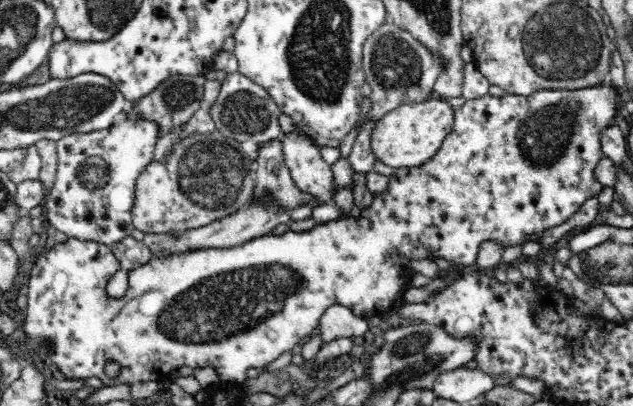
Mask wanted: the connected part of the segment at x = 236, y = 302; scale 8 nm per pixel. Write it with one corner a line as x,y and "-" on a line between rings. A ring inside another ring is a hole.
596,86
574,91
537,91
529,96
506,94
502,97
493,97
486,94
480,99
469,99
455,111
454,126
452,132
446,135
440,151
421,167
402,168
395,170
389,176
388,191
382,195
374,196
371,206
361,211
360,219
338,218
325,224
314,226
307,232
294,232
288,230
282,235
266,234
258,239
252,239
240,247
232,249
206,249
206,251
190,251
184,255
170,255
170,257
153,257
146,265
128,270
129,288
124,296
114,298
108,296
106,284
109,277
116,271
122,269
121,263
116,260
111,248
100,243
68,239
66,243
56,244
53,249
38,261
33,263
28,290
28,304
26,317
21,327
25,335
33,340
34,344
46,351
47,357
54,363
63,378
68,379
90,379
98,378
103,386
119,386
121,384
132,385
142,381
162,382
172,372
178,370
182,365
188,367
202,368
213,366
222,382
230,384
242,384
246,376
246,370
250,367
264,367
271,364
282,353
292,350
298,341
310,335
319,327
319,321
324,312
331,305
344,305
350,308
356,317
376,317
384,311
392,312
401,302
402,292
408,286
410,262
416,259
436,259
438,257
449,261
452,266
469,267
477,260
480,245
487,240
502,242
504,248
515,246
524,241
532,233
540,233
546,229
552,229
556,225
566,221
582,203
590,197
596,198
602,192
603,186
595,181
594,169
603,155
600,135
601,130
614,125
613,118
616,115
616,88
-
106,361
118,361
122,365
120,376
114,379
104,374

